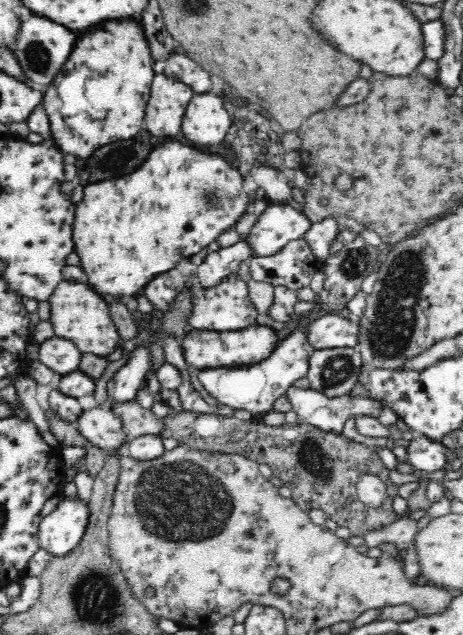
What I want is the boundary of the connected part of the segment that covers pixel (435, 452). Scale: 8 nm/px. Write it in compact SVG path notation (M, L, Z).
M413 435L407 445L407 459L414 468L432 472L446 465L445 445L428 437Z

